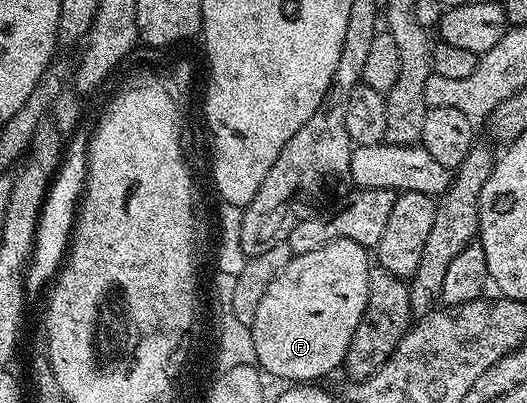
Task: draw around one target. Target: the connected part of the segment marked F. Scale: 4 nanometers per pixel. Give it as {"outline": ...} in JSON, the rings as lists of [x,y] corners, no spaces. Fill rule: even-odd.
{"outline":[[[346,239],[311,249],[311,253],[294,255],[283,273],[267,285],[267,293],[263,293],[263,301],[259,301],[259,309],[255,312],[252,333],[257,354],[256,366],[266,376],[289,379],[285,381],[321,381],[336,367],[338,370],[344,364],[347,345],[351,345],[351,333],[355,333],[355,325],[359,325],[367,305],[370,270],[371,255],[367,248]]]}

